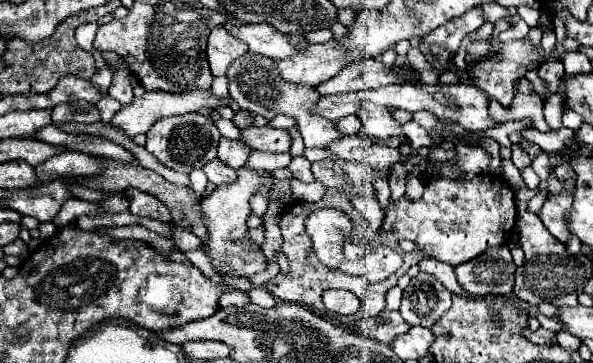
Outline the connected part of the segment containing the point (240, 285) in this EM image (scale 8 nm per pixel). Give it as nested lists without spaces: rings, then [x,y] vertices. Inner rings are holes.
[[[219,273],[219,275],[225,285],[229,285],[237,291],[251,291],[253,289],[253,283],[247,277],[235,277],[235,275],[223,275],[223,273]]]

